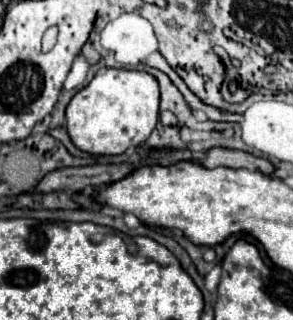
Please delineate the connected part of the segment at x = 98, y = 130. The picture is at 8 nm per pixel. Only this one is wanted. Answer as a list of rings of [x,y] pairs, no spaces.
[[[102,69],[80,89],[66,107],[66,129],[72,143],[92,155],[122,155],[128,147],[142,145],[158,123],[158,81],[132,69]]]

